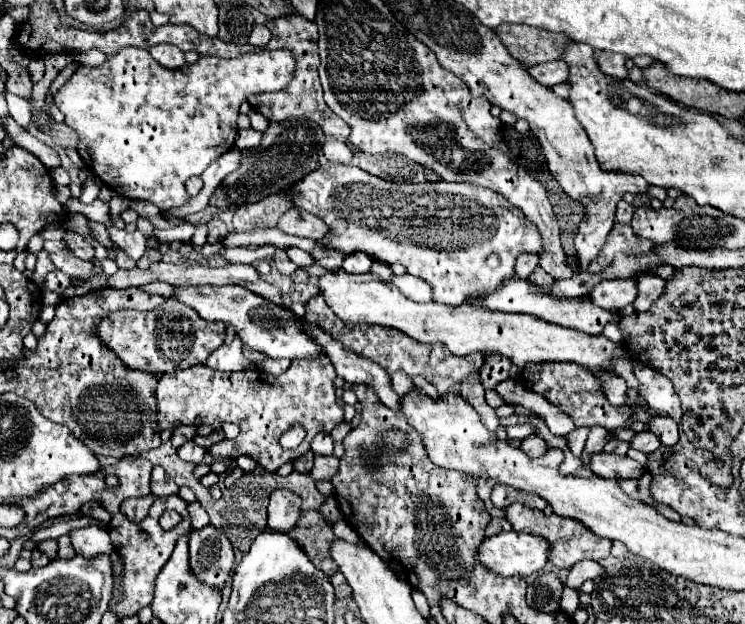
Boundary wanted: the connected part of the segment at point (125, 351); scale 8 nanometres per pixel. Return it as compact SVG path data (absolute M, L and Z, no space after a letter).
M168 298L162 306L138 312L138 310L116 310L112 312L98 330L100 342L116 354L128 368L142 370L148 374L176 372L196 364L204 364L206 358L224 344L226 324L208 322L198 312L176 298Z

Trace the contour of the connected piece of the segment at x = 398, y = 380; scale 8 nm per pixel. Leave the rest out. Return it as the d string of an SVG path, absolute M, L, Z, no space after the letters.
M402 370L391 374L390 378L392 387L399 396L403 396L417 388L417 386L412 382L412 379Z

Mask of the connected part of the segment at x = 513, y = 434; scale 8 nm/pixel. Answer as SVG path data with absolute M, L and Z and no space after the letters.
M518 424L507 427L506 432L509 440L523 440L533 435L533 428L531 424Z

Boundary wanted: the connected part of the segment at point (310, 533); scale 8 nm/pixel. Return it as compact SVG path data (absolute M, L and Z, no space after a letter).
M318 510L302 512L296 526L288 532L296 542L300 542L308 554L308 558L326 572L326 576L334 576L338 572L338 564L330 556L330 546L336 540L332 532L332 522L328 522Z

